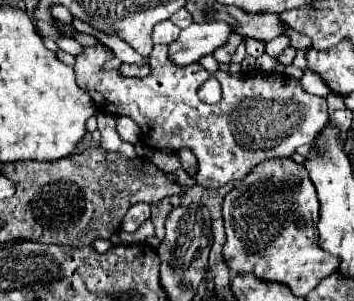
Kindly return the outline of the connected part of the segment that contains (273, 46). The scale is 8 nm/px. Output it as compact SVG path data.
M282 34L281 36L266 43L265 52L271 57L277 58L287 46L289 46L289 38Z

